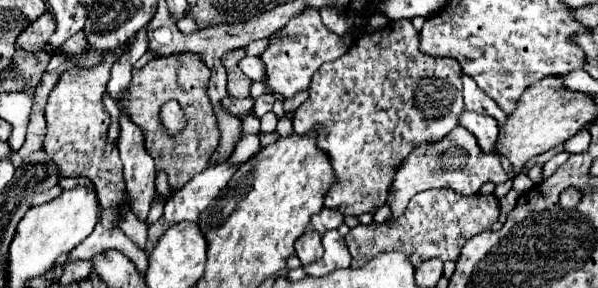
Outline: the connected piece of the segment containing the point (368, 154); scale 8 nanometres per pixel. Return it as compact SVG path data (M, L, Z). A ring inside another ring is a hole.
M405 18L405 20L393 20L389 26L385 26L383 30L379 32L373 32L373 34L365 34L355 46L353 50L345 52L341 58L333 60L333 62L325 62L313 76L313 82L311 82L311 92L309 92L309 98L297 108L295 112L295 118L293 118L293 130L297 134L305 134L309 130L317 130L317 144L321 150L325 150L331 158L331 164L337 172L337 184L329 190L329 196L325 196L325 208L333 208L333 210L339 210L343 216L361 216L365 212L369 214L375 214L381 206L387 204L389 200L389 194L391 194L391 186L393 186L393 180L395 180L395 174L397 170L401 168L401 164L405 162L405 158L421 144L431 144L431 142L439 142L443 140L453 128L459 126L459 116L461 112L465 112L465 104L463 104L463 82L461 82L461 76L463 76L463 70L461 66L457 64L457 60L451 60L451 58L439 58L439 56L427 56L419 50L419 32L413 28L411 20Z

